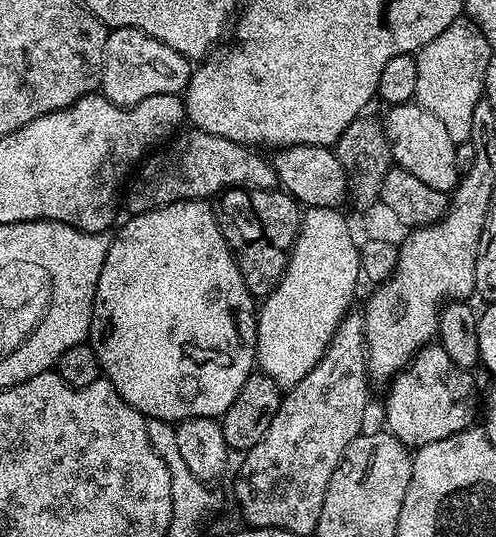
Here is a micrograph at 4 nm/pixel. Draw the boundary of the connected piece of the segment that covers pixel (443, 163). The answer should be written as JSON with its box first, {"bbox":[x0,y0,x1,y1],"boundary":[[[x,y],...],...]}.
{"bbox":[384,103,460,194],"boundary":[[[417,103],[392,105],[385,110],[384,128],[390,141],[390,156],[393,164],[416,175],[417,179],[433,190],[453,194],[460,180],[460,168],[456,161],[457,144],[448,135],[440,119],[422,109]]]}

